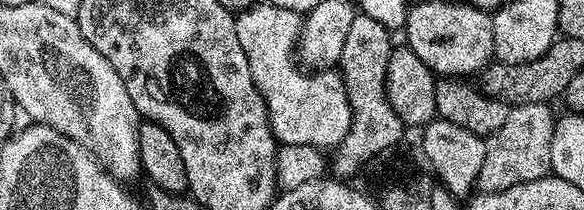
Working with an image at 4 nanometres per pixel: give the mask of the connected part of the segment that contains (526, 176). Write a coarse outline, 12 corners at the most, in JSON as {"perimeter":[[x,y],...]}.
{"perimeter":[[548,103],[510,109],[486,139],[478,189],[550,173]]}

